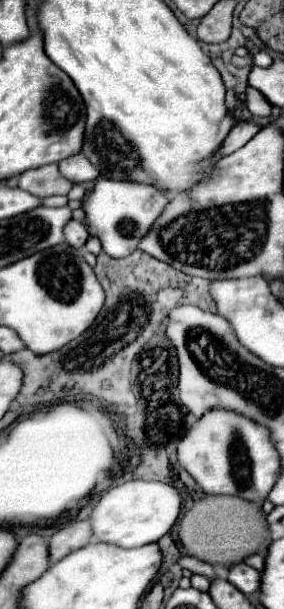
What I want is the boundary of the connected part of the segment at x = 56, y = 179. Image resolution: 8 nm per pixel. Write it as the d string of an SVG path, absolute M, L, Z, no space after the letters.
M47 164L35 170L27 170L19 176L19 188L37 196L37 198L47 198L47 196L67 196L73 184L69 184L67 178L59 174L57 164Z

